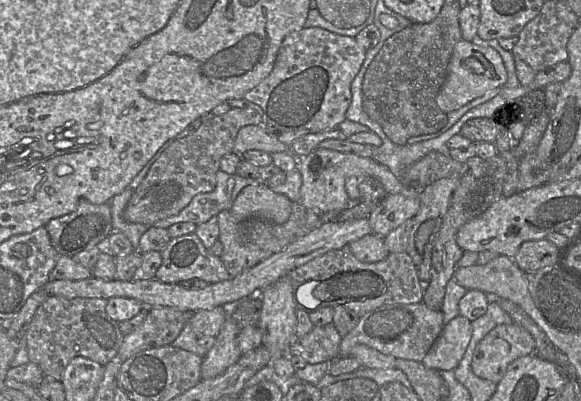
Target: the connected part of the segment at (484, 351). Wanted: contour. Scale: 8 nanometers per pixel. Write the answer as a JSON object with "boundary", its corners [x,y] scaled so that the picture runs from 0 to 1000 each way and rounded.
{"boundary":[[[885,803],[857,810],[819,863],[812,925],[821,940],[857,958],[883,900],[919,880],[921,850],[905,820]]]}

